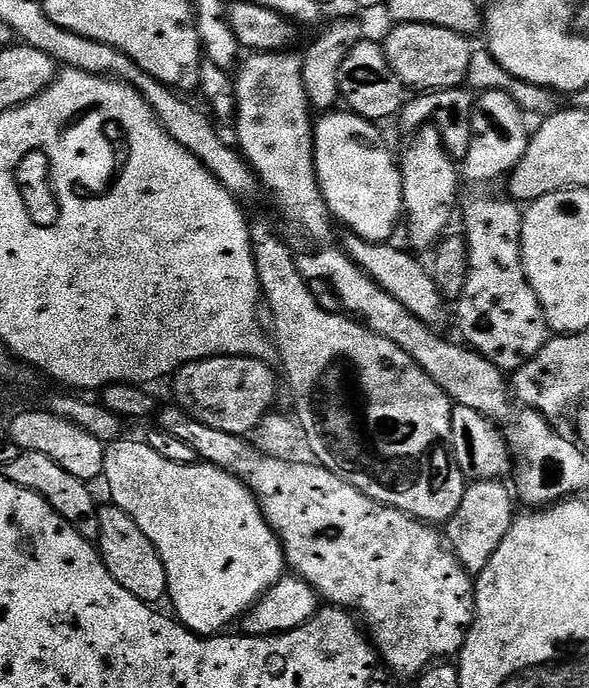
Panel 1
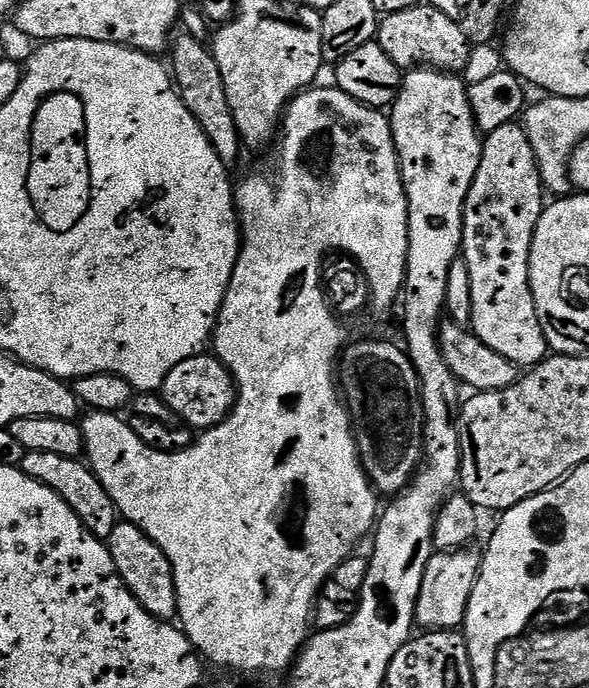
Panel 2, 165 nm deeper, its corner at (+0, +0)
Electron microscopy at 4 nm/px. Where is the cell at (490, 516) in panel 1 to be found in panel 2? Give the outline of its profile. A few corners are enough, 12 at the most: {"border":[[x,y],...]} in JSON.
{"border":[[433,551],[416,599],[424,630],[464,623],[481,553]]}

